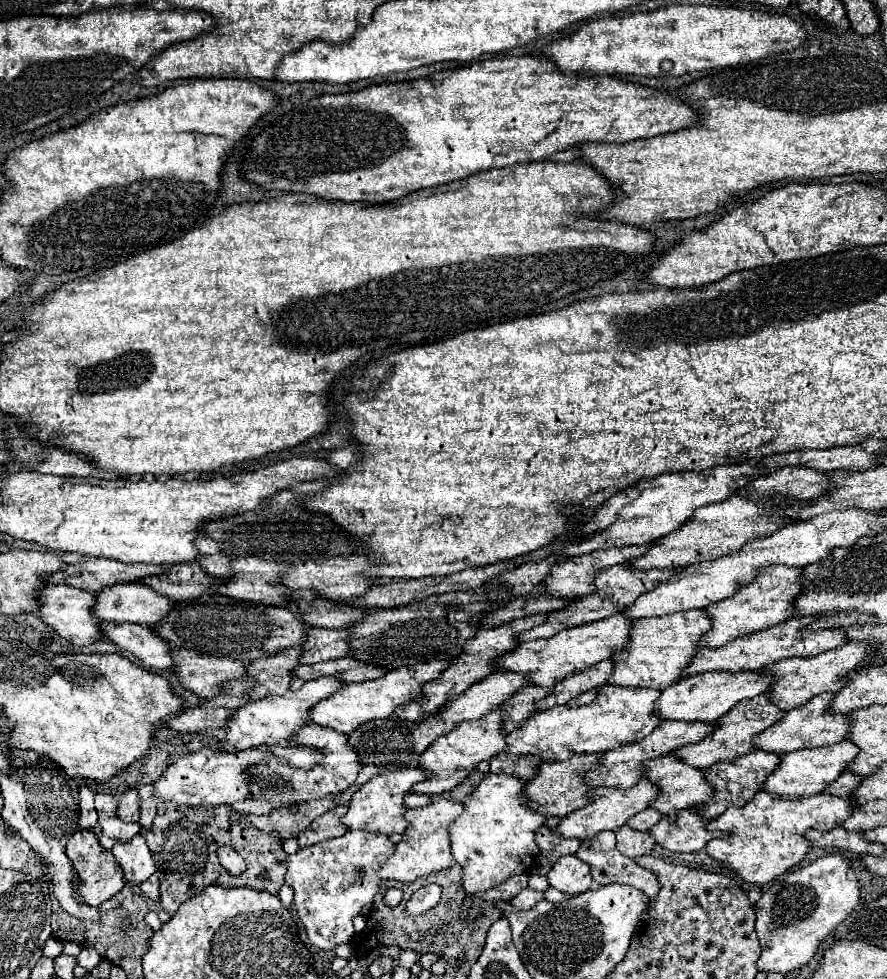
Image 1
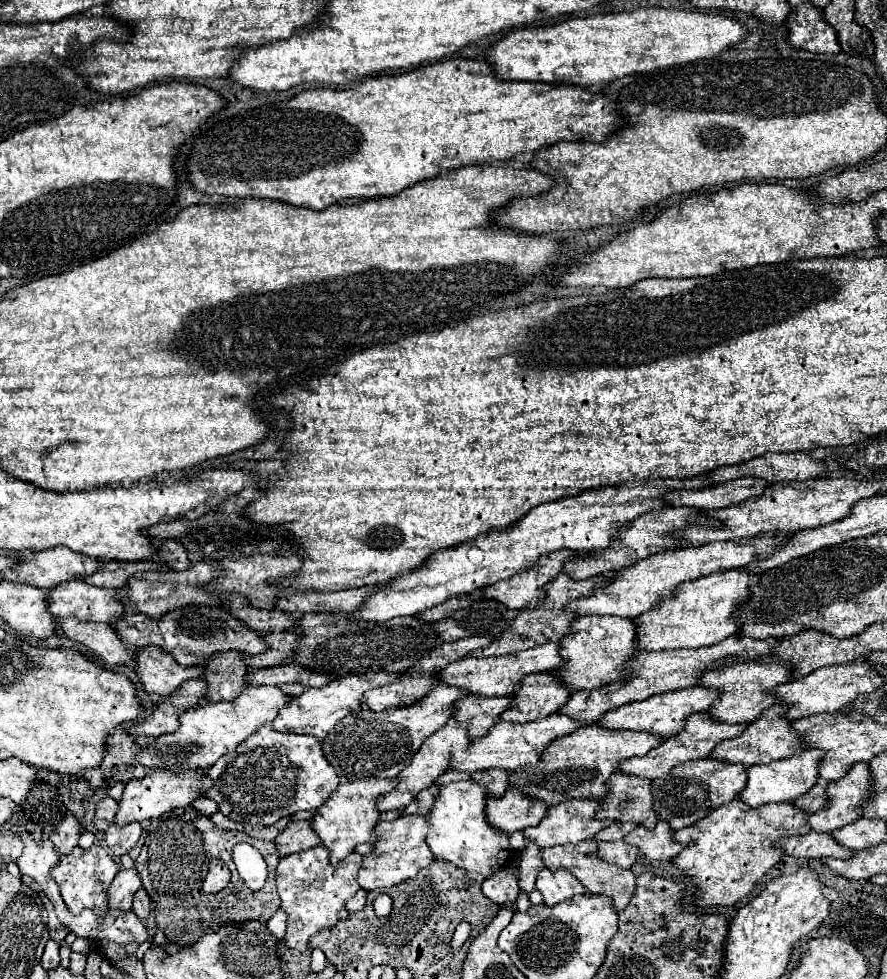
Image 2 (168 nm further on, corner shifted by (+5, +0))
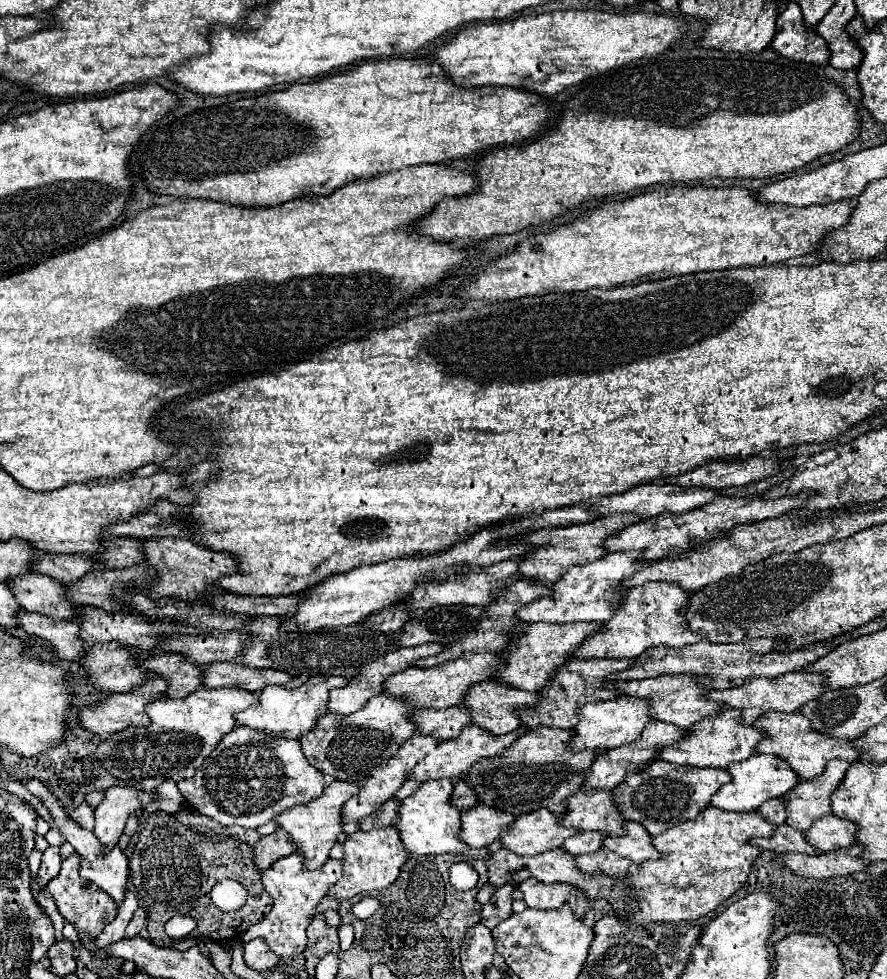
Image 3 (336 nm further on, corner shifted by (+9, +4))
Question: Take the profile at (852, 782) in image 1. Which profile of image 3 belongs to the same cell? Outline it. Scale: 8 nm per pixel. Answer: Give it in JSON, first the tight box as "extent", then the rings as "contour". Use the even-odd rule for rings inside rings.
{"extent":[759,797,785,825],"contour":[[[777,797],[777,799],[771,799],[767,803],[763,803],[759,809],[759,815],[769,821],[771,825],[783,825],[785,823],[785,805],[783,805],[783,799]]]}

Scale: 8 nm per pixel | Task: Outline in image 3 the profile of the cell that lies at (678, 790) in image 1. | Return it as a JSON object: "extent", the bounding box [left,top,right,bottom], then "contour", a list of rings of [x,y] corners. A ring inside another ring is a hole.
{"extent":[559,791,625,835],"contour":[[[579,791],[573,797],[567,797],[567,809],[559,823],[563,827],[575,827],[581,831],[601,831],[605,835],[619,835],[623,833],[625,821],[613,807],[615,803],[611,791]]]}

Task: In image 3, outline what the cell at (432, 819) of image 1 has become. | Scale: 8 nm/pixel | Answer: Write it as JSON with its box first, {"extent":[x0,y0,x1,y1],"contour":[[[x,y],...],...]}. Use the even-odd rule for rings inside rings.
{"extent":[327,827,407,901],"contour":[[[379,827],[371,829],[369,833],[357,831],[349,835],[343,843],[343,875],[341,879],[327,891],[327,897],[337,901],[347,901],[359,893],[365,891],[381,891],[389,887],[397,875],[401,865],[407,861],[407,851],[403,849],[399,841],[399,833],[395,833],[395,827]]]}

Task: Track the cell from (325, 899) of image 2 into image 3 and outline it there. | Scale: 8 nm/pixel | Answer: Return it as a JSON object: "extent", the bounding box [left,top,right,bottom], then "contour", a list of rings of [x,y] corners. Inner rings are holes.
{"extent":[241,853,341,957],"contour":[[[291,853],[279,861],[275,861],[263,875],[263,889],[267,889],[267,893],[273,899],[273,909],[269,911],[269,915],[255,923],[251,929],[245,931],[245,935],[241,937],[245,943],[261,937],[265,939],[267,947],[277,955],[277,957],[295,957],[299,953],[303,953],[303,943],[305,943],[305,927],[309,925],[309,913],[319,905],[319,901],[327,895],[327,889],[331,885],[335,885],[335,881],[339,881],[341,877],[341,861],[327,861],[321,869],[315,871],[307,871],[301,867],[303,865],[303,857],[299,857],[299,853]]]}

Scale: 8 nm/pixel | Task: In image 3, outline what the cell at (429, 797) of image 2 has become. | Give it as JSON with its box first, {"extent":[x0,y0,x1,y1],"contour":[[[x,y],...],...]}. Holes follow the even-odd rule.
{"extent":[373,799,399,827],"contour":[[[389,799],[387,803],[383,803],[379,807],[379,811],[373,815],[373,827],[381,827],[381,825],[393,825],[397,821],[397,807],[399,807],[399,801],[395,799]]]}

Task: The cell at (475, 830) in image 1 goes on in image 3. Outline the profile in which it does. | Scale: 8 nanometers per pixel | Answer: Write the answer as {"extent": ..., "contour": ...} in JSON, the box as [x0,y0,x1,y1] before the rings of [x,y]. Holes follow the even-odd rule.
{"extent":[395,779,489,859],"contour":[[[437,779],[421,783],[413,795],[403,799],[397,809],[397,821],[395,829],[399,831],[399,837],[403,841],[403,847],[411,855],[437,855],[437,853],[463,853],[465,857],[475,859],[487,859],[489,849],[467,849],[463,841],[457,839],[459,833],[459,809],[449,803],[449,797],[453,793],[453,785],[449,779]]]}

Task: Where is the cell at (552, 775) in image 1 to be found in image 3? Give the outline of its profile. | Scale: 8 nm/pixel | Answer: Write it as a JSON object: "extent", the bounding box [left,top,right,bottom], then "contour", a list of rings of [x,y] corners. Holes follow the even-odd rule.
{"extent":[459,803,515,847],"contour":[[[483,803],[461,811],[461,831],[459,839],[469,847],[487,847],[491,845],[503,831],[511,827],[515,817],[511,813],[499,813]]]}

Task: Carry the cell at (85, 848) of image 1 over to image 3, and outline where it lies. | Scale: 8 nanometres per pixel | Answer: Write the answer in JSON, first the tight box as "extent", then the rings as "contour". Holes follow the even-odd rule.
{"extent":[45,853,117,939],"contour":[[[73,853],[71,857],[67,857],[61,863],[59,875],[49,881],[45,891],[49,891],[51,897],[55,899],[55,905],[61,917],[69,921],[77,929],[77,933],[87,933],[91,939],[95,939],[103,931],[103,927],[115,919],[117,905],[111,901],[111,897],[107,897],[107,893],[103,893],[103,889],[99,889],[95,883],[83,881],[83,877],[79,875],[79,855],[77,853]]]}

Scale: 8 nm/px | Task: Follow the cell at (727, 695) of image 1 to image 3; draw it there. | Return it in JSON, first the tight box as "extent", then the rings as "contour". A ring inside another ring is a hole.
{"extent":[569,697,651,751],"contour":[[[617,697],[611,701],[599,701],[599,703],[585,703],[577,709],[579,721],[573,727],[573,737],[569,741],[569,747],[575,751],[583,749],[615,749],[621,745],[627,745],[639,737],[643,731],[643,725],[651,717],[647,717],[647,705],[643,701],[631,701],[631,697]]]}

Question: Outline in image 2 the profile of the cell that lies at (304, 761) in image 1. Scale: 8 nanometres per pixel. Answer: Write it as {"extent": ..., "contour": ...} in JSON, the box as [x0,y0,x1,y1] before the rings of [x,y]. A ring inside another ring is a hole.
{"extent":[115,769,213,825],"contour":[[[155,769],[143,779],[133,779],[125,785],[123,797],[119,801],[119,813],[115,815],[115,823],[127,825],[131,821],[145,821],[159,817],[175,807],[191,807],[195,799],[207,795],[211,785],[213,779],[207,775],[207,769],[191,769],[181,773],[171,773],[169,769]]]}

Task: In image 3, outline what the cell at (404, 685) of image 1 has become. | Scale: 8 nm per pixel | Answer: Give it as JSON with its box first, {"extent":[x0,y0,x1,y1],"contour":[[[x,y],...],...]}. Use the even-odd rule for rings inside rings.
{"extent":[235,675,349,739],"contour":[[[316,675],[307,679],[297,689],[287,689],[281,685],[269,685],[259,693],[259,705],[251,705],[245,711],[235,713],[237,725],[251,727],[263,731],[271,737],[285,737],[285,739],[299,739],[307,729],[315,727],[315,721],[327,713],[327,697],[333,688],[347,685],[349,678],[341,676]]]}

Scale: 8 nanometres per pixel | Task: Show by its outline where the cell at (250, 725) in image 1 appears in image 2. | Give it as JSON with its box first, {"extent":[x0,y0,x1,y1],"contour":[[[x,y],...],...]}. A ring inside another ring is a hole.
{"extent":[137,687,291,773],"contour":[[[247,687],[243,693],[233,701],[219,701],[219,703],[203,703],[197,709],[189,709],[181,717],[179,731],[171,735],[161,735],[155,743],[147,745],[139,755],[137,761],[145,767],[167,767],[175,773],[181,769],[195,769],[195,767],[211,767],[221,755],[233,751],[239,743],[243,743],[249,735],[253,735],[259,727],[271,723],[279,709],[291,701],[291,695],[283,693],[279,687]]]}

